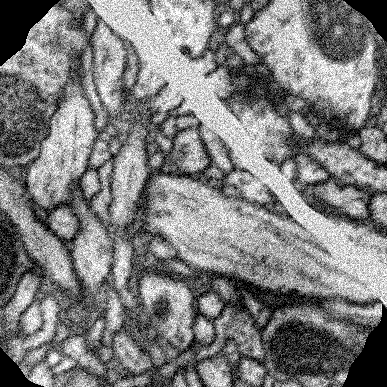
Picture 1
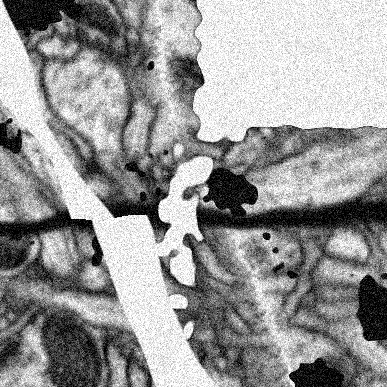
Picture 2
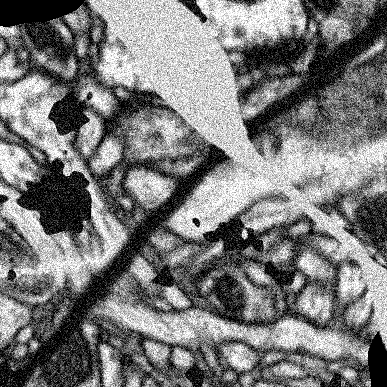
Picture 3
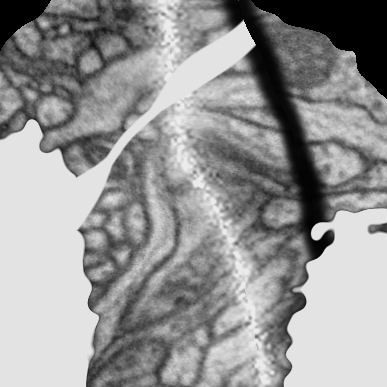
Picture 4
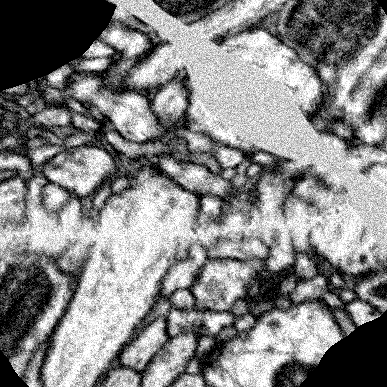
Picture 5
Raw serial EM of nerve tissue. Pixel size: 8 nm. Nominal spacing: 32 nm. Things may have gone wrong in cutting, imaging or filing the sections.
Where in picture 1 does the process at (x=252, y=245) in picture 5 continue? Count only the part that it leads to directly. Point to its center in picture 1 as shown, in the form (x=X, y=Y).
(x=220, y=159)

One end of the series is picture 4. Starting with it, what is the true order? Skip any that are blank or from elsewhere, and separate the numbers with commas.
4, 3, 2, 1, 5

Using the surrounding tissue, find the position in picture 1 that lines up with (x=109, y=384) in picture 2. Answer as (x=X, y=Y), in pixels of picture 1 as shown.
(x=2, y=306)

